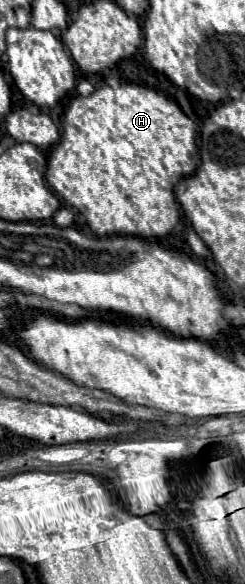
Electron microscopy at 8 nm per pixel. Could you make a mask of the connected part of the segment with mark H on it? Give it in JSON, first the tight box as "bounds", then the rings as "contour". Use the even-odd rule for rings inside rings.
{"bounds":[45,81,197,236],"contour":[[[125,81],[118,85],[119,88],[103,85],[89,96],[76,96],[71,100],[63,120],[63,136],[51,152],[45,178],[61,198],[87,218],[87,224],[97,236],[165,236],[179,220],[179,204],[173,188],[181,178],[185,178],[185,174],[193,174],[197,166],[197,126],[189,116],[185,116],[175,100],[169,100],[161,92]]]}

